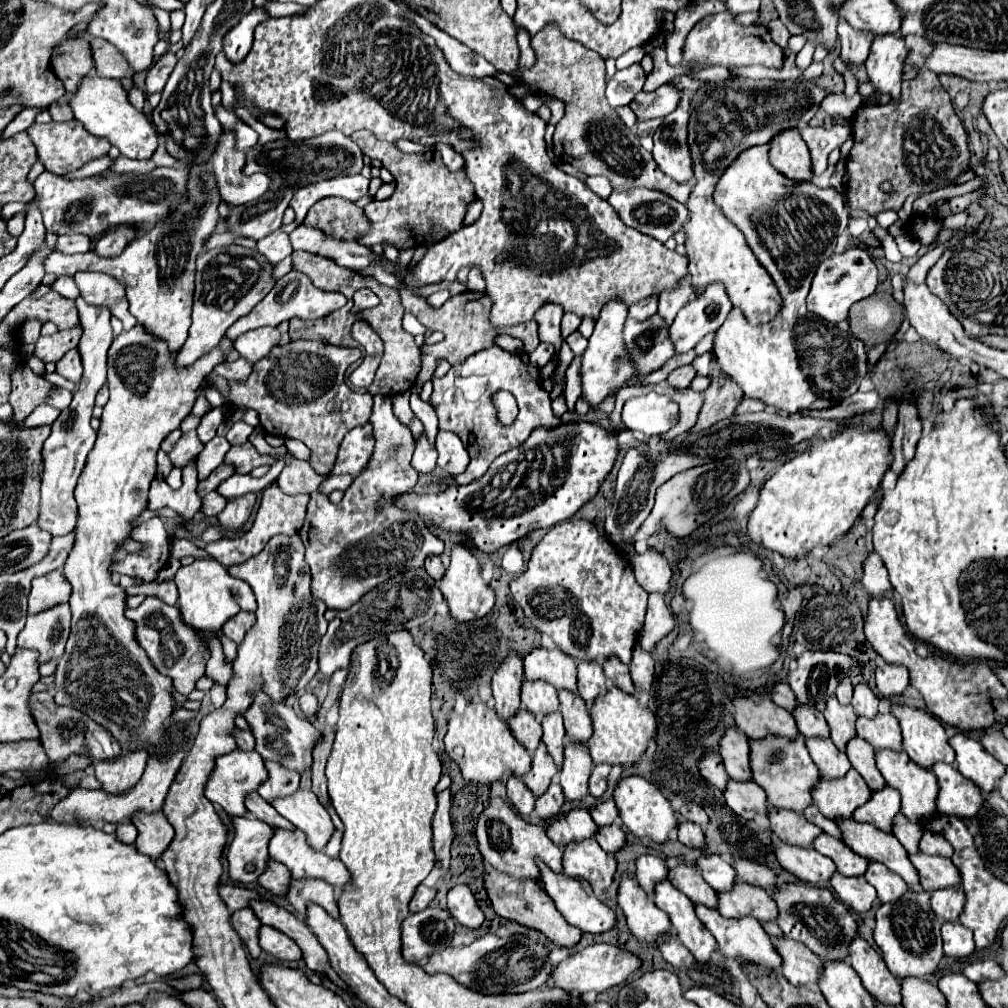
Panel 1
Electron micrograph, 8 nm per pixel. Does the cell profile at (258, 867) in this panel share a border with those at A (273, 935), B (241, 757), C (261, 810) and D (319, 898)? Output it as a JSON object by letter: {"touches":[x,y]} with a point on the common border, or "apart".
{"A":"apart","B":{"touches":[241,817]},"C":{"touches":[262,821]},"D":"apart"}

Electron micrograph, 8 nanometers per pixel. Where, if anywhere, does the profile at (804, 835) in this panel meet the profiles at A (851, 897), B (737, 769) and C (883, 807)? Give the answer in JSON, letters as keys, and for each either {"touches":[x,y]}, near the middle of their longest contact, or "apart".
{"A":"apart","B":"apart","C":"apart"}

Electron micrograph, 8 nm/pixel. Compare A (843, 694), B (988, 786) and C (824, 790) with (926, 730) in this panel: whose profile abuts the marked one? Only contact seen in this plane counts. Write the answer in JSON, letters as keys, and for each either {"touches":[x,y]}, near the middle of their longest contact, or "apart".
{"A":"apart","B":{"touches":[953,750]},"C":"apart"}

